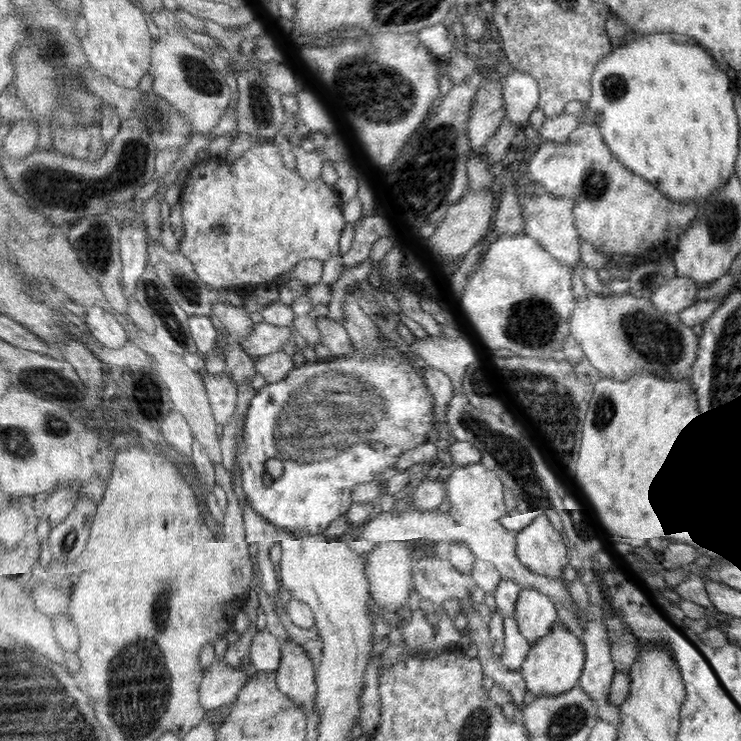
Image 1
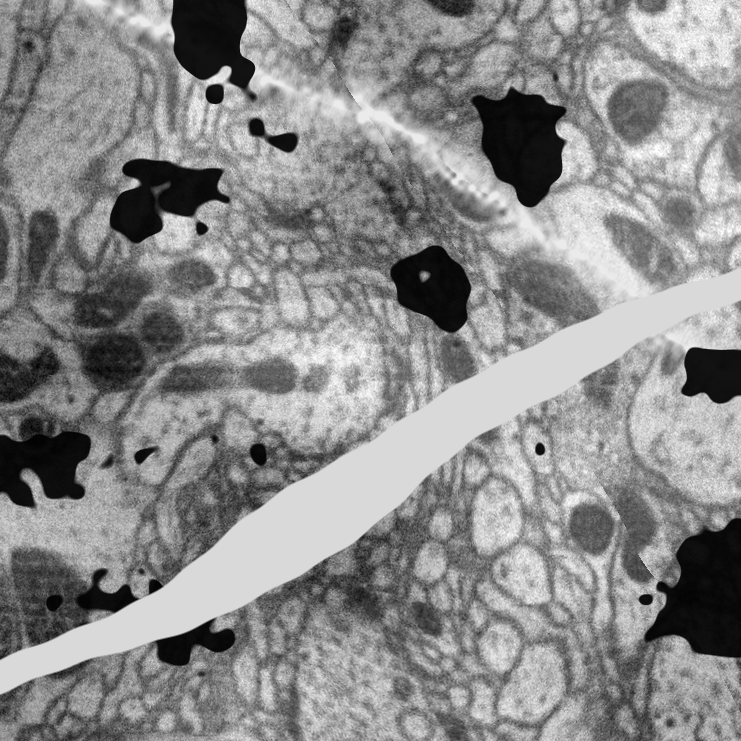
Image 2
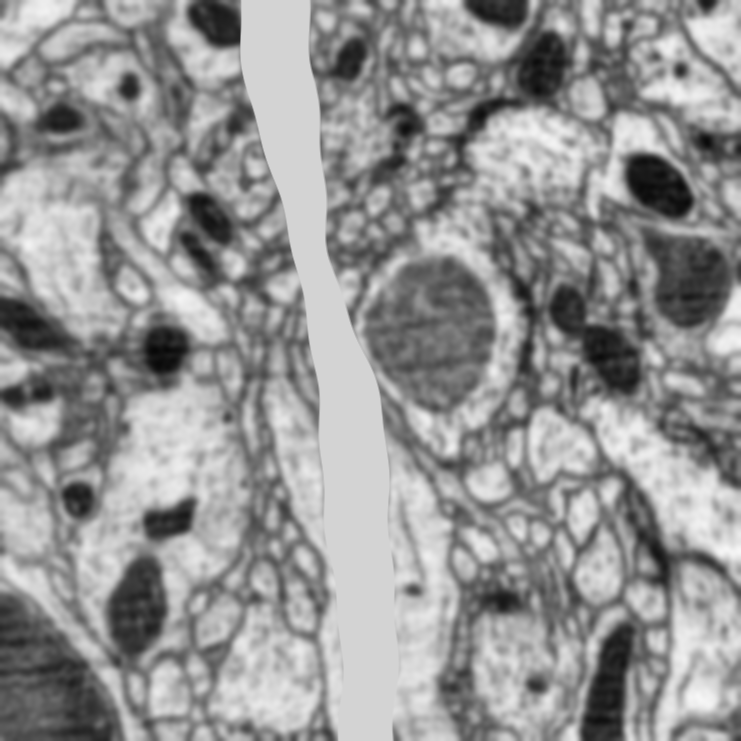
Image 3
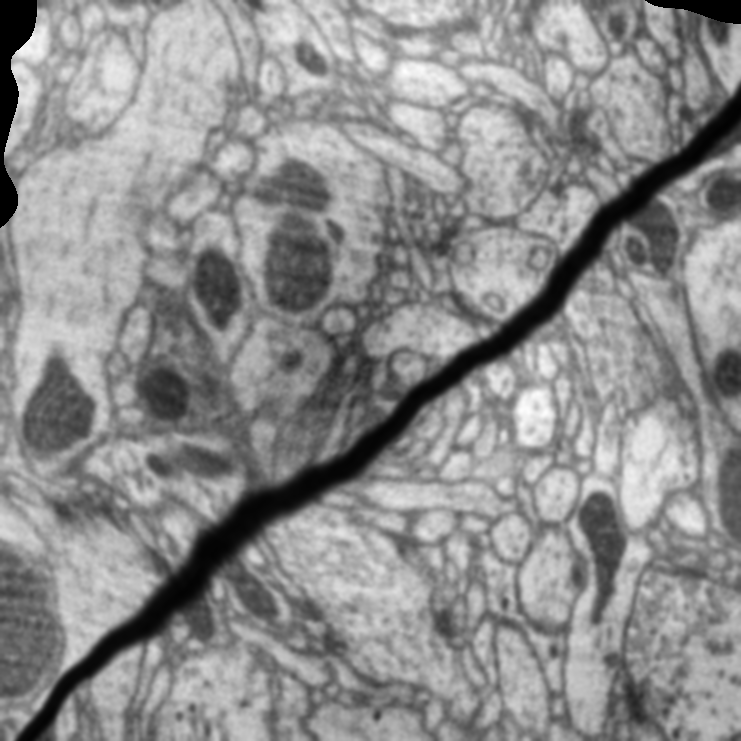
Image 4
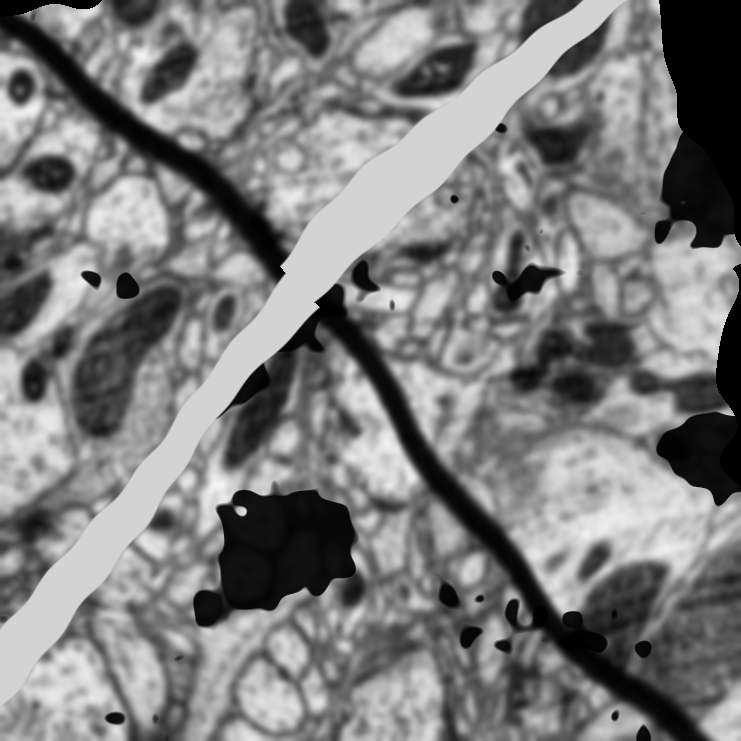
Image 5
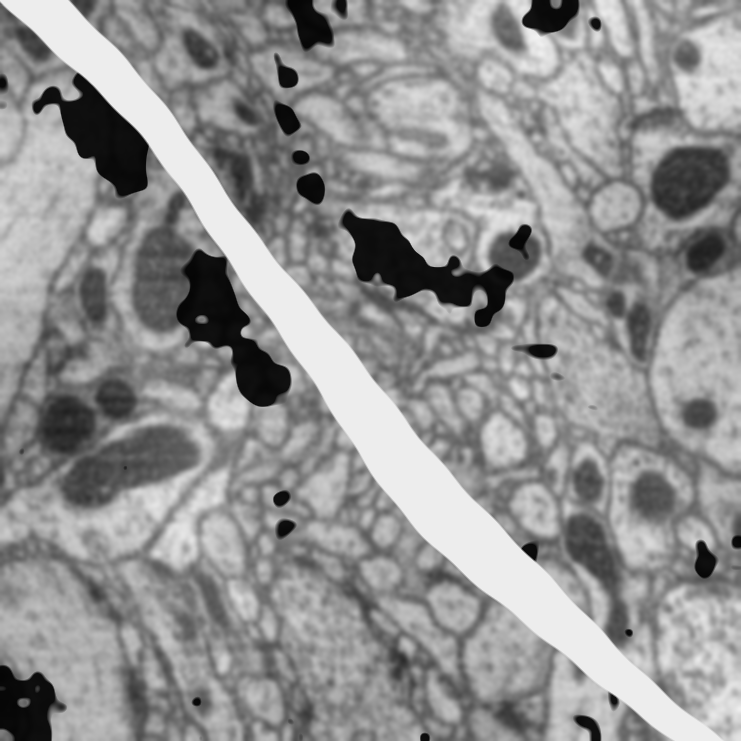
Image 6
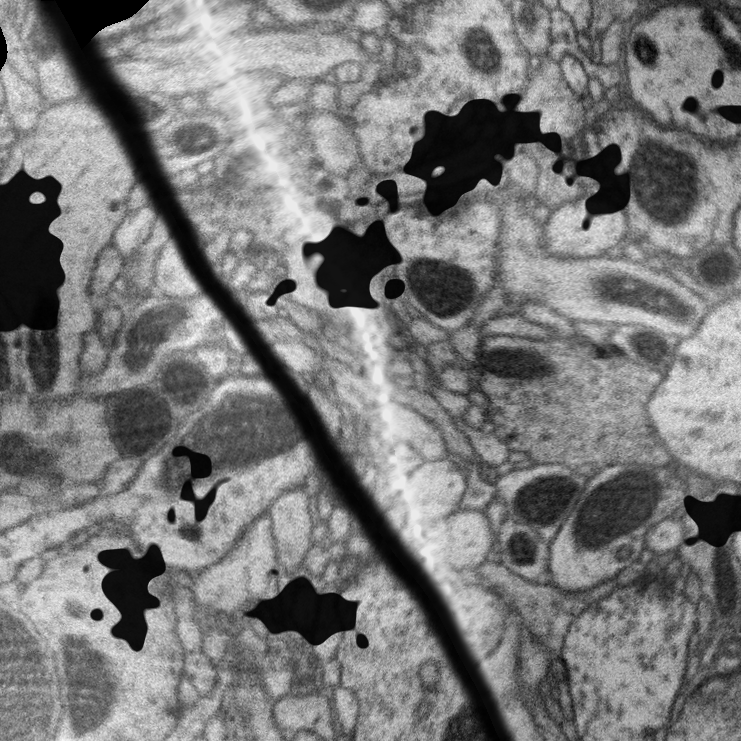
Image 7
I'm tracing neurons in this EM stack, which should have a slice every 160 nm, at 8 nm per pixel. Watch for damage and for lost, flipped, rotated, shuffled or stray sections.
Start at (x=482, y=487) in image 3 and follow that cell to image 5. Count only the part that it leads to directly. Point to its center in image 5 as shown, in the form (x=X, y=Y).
(x=217, y=647)

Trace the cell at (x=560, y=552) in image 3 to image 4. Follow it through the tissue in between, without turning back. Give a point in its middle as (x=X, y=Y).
(x=483, y=645)

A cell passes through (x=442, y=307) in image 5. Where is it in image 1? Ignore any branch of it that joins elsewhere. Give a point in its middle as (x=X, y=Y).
(x=238, y=321)

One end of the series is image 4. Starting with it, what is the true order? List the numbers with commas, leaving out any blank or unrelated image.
4, 6, 7, 2, 5, 1, 3

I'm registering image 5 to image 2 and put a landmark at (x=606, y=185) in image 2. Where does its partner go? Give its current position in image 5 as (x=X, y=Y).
(x=76, y=232)

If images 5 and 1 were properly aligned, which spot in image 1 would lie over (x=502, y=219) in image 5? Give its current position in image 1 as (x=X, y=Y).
(x=161, y=262)

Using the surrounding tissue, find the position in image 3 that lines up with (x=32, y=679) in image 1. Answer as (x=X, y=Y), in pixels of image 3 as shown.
(x=18, y=614)

